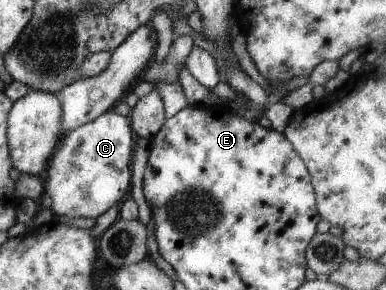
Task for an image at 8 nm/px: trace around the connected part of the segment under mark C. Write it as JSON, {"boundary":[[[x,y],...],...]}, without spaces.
{"boundary":[[[110,109],[99,114],[94,120],[62,134],[51,154],[42,179],[43,193],[51,200],[49,209],[54,215],[71,218],[94,218],[112,206],[118,206],[128,195],[131,186],[131,158],[133,154],[134,132],[130,128],[128,116],[120,116]]]}

